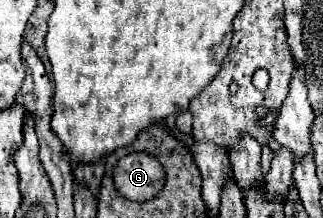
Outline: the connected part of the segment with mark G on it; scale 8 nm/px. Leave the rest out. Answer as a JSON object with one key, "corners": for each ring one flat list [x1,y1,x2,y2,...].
{"corners":[[131,153,113,169,117,191,129,201,149,201,165,187,165,169,161,161,149,153]]}

